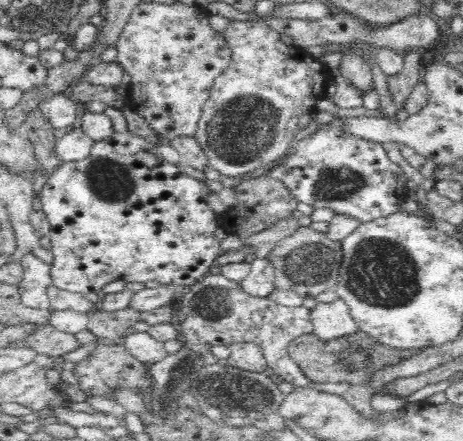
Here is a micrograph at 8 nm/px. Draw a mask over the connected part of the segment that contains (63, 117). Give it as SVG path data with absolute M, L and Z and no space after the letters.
M55 92L50 96L45 96L37 107L55 129L71 129L79 123L77 101L71 98L67 92Z

